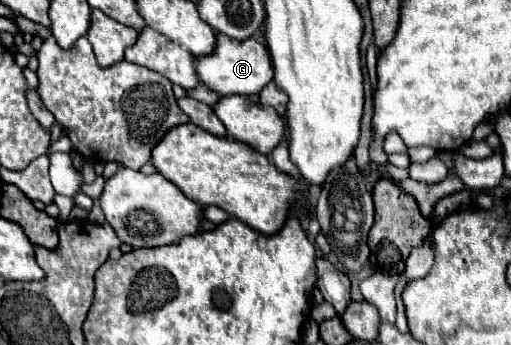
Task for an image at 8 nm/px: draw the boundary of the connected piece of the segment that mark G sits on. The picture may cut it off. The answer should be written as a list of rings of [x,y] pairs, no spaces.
[[[215,33],[215,51],[211,55],[197,57],[195,69],[199,83],[219,95],[257,95],[273,79],[271,57],[261,37],[249,37],[239,41],[223,33]]]

